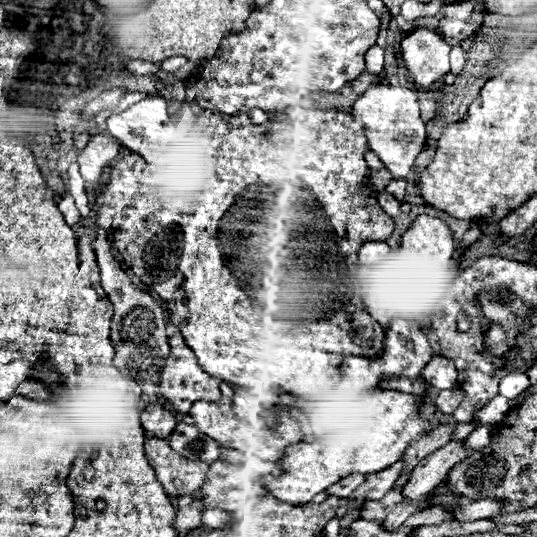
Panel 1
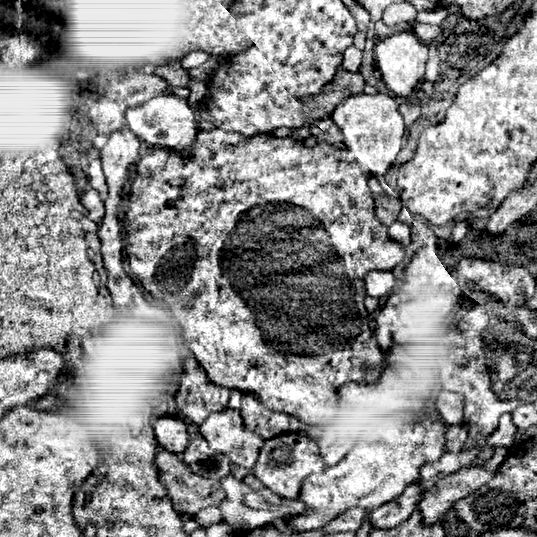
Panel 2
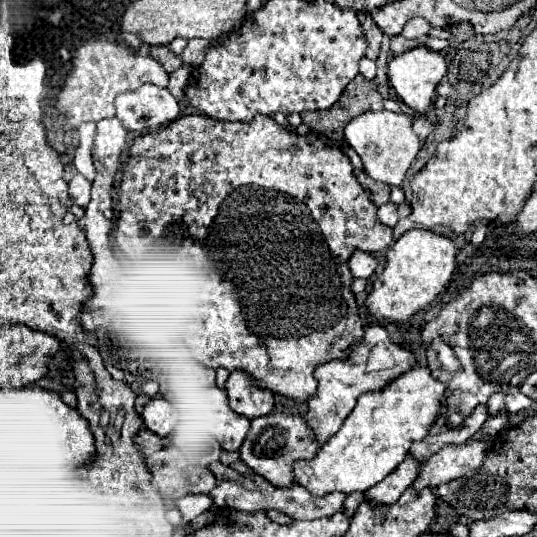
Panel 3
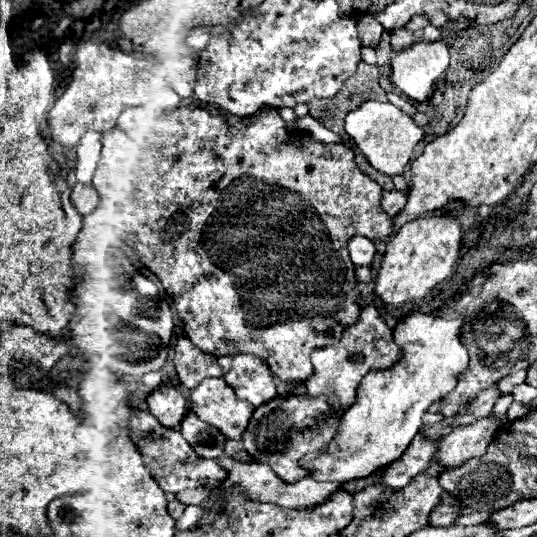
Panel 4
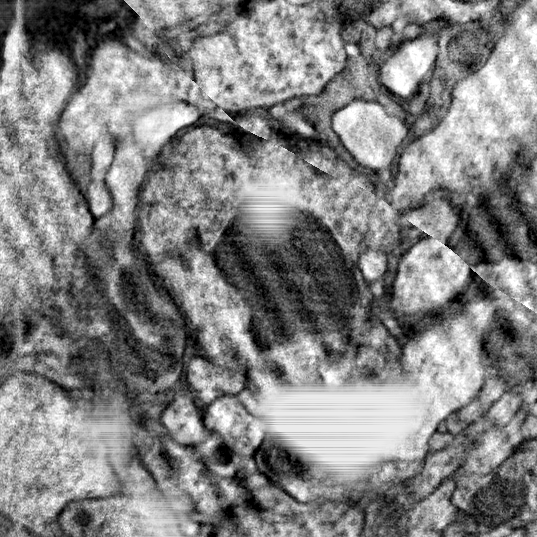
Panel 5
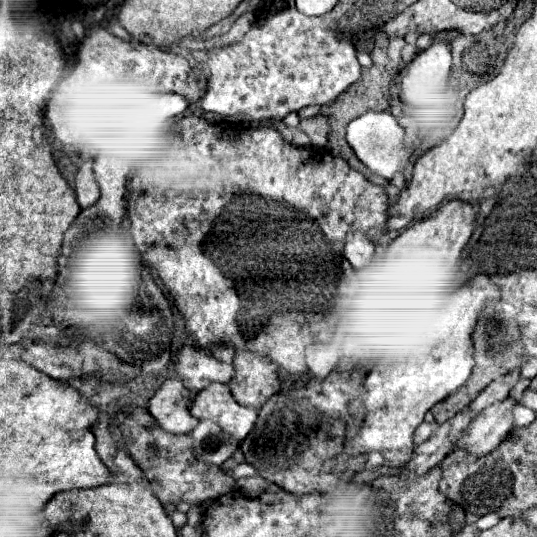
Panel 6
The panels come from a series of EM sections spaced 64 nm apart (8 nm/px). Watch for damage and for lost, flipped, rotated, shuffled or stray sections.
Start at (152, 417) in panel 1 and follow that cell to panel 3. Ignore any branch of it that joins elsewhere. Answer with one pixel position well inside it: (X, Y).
(160, 416)

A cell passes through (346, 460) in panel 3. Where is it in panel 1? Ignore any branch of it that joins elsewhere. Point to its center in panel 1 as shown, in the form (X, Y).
(378, 429)

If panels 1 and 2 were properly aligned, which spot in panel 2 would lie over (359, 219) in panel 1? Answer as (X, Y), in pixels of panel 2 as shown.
(366, 254)

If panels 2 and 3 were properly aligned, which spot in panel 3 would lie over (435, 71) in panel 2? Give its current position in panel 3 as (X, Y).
(449, 86)

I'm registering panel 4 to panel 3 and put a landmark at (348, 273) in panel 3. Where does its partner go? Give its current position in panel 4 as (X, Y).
(349, 265)

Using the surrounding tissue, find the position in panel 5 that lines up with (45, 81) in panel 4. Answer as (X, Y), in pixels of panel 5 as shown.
(59, 84)

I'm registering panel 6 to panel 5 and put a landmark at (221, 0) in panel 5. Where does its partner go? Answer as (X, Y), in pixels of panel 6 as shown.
(234, 10)

